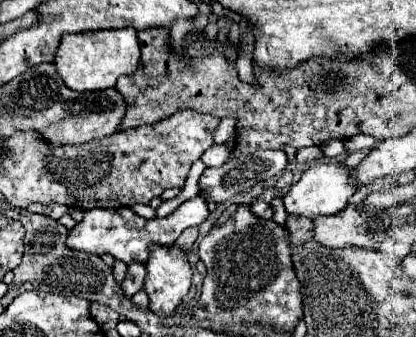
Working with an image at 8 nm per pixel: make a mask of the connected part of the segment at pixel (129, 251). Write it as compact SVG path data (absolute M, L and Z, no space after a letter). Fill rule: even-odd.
M194 196L186 200L180 208L176 208L170 216L166 218L154 218L154 220L144 220L140 218L132 208L118 208L118 210L86 210L84 220L78 222L72 230L68 230L66 246L78 252L88 252L88 254L110 254L116 260L122 260L126 264L148 262L148 248L152 244L160 246L170 246L186 228L190 226L200 226L208 218L208 204L204 198Z

